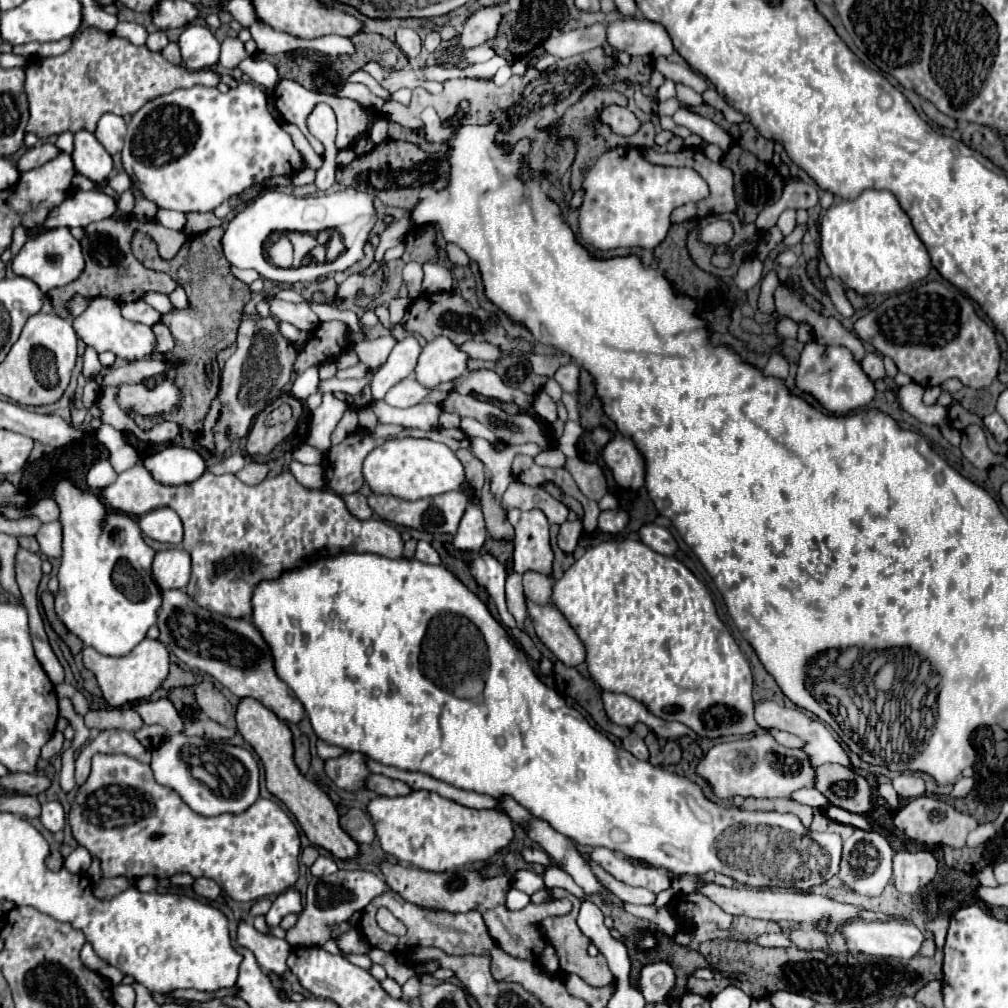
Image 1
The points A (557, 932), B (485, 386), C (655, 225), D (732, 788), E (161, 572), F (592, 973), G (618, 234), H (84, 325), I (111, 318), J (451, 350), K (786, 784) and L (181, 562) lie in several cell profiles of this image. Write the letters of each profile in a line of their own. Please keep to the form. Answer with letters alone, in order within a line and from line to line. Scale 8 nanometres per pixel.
A F
B
C G
D K
E L
H I
J

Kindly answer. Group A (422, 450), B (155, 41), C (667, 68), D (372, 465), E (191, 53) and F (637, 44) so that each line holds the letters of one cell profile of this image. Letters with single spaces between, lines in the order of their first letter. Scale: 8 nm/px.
A D
B
C
E
F

